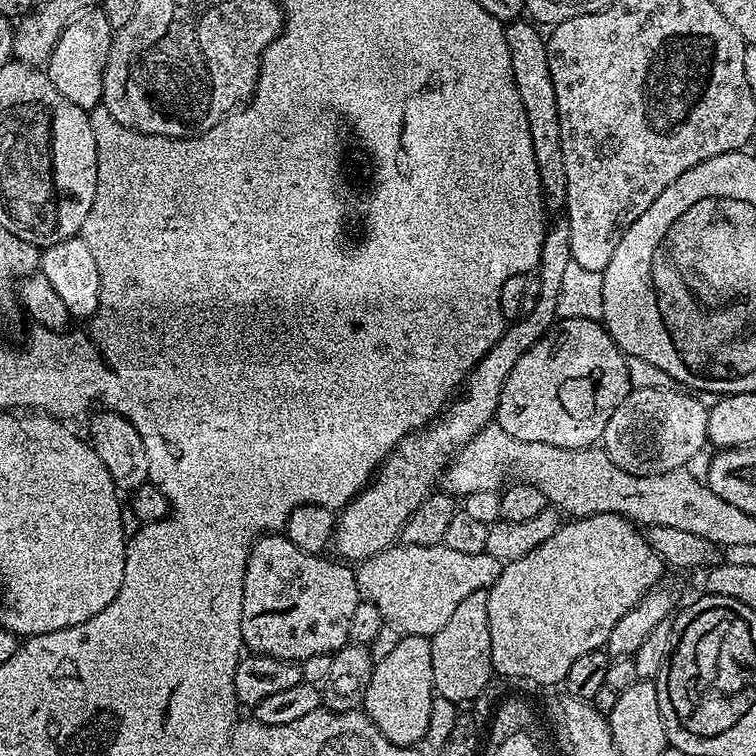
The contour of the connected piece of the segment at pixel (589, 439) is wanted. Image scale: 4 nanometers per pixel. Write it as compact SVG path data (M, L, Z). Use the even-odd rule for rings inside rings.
M586 318L557 319L544 335L538 337L514 362L510 374L500 392L500 405L495 423L506 434L522 442L542 442L559 448L587 448L603 437L610 414L618 410L620 403L633 390L628 377L628 361L625 353L612 340L612 335L600 320Z

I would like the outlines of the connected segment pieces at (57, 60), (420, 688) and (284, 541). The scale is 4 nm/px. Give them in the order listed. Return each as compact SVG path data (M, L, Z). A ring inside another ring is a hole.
M89 10L80 13L62 30L54 46L52 56L46 62L46 73L58 94L74 106L91 110L104 99L104 71L110 54L114 30L106 22L103 10Z
M401 635L394 651L386 654L386 658L375 661L372 679L364 689L363 711L390 742L416 746L428 732L428 723L432 720L432 700L432 645L429 637Z
M265 534L253 542L242 590L243 647L262 656L293 662L303 662L314 654L339 653L349 643L350 618L354 618L354 606L362 602L362 597L355 571L347 563L332 560L311 556L284 534Z

